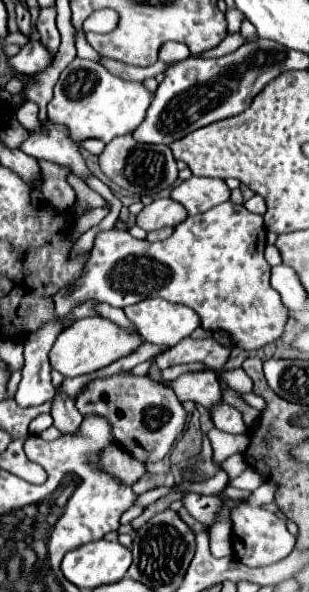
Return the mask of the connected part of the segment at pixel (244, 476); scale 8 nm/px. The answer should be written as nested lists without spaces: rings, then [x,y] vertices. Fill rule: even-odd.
[[[246,468],[238,478],[234,478],[234,480],[230,480],[230,486],[234,486],[236,488],[242,488],[242,490],[256,490],[260,484],[264,482],[264,476],[260,474],[260,472],[254,472],[254,468]]]

